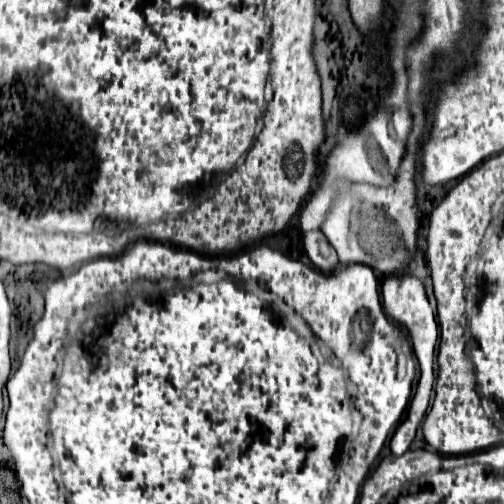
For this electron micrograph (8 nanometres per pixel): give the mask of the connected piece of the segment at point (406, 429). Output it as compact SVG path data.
M410 274L388 276L384 280L382 304L384 304L386 316L390 316L390 320L394 320L396 324L402 324L408 330L408 336L410 336L410 342L412 342L412 348L414 348L414 356L420 364L420 378L418 378L418 384L416 384L416 392L410 400L406 418L400 422L400 426L396 428L396 432L390 440L390 450L396 456L402 456L410 448L410 442L414 440L414 434L416 434L420 422L424 420L428 404L430 404L430 396L432 396L432 388L434 388L434 380L436 380L434 378L434 346L436 346L436 340L438 340L438 324L436 324L435 311L428 304L424 284L418 278L410 276Z

